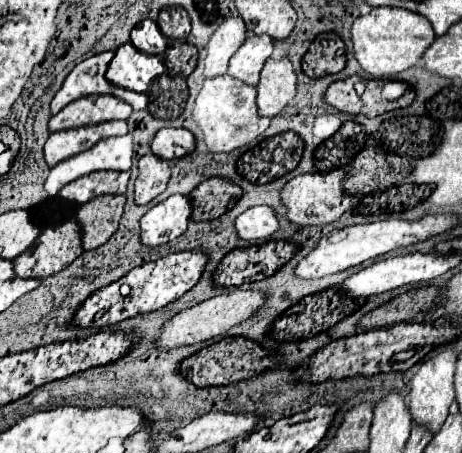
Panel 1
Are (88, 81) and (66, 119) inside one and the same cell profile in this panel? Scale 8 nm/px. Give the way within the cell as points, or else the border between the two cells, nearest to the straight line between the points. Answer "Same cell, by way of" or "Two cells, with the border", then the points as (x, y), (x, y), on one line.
Two cells, with the border (52, 115), (58, 114), (67, 104), (83, 96), (93, 94), (116, 96), (128, 102), (134, 110)

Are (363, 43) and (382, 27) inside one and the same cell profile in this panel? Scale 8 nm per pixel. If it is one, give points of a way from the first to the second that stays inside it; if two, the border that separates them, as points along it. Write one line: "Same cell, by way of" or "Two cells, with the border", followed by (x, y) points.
Same cell, by way of (364, 33)

